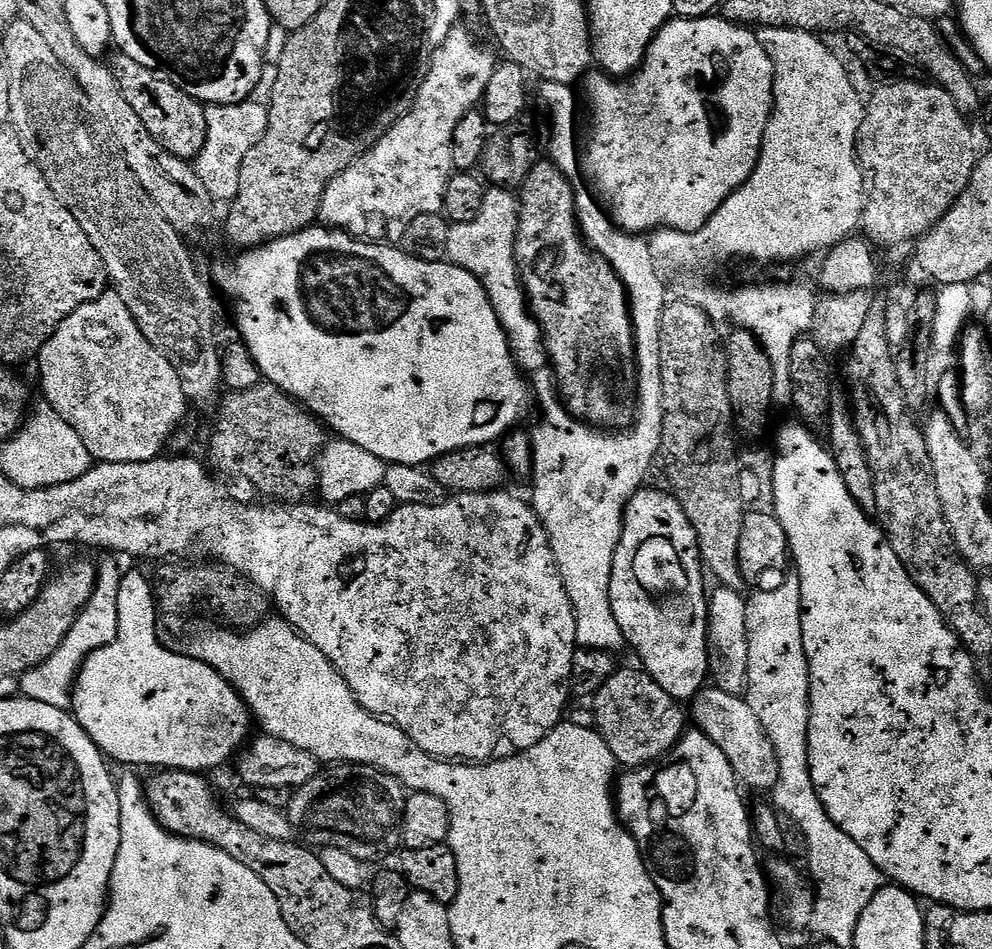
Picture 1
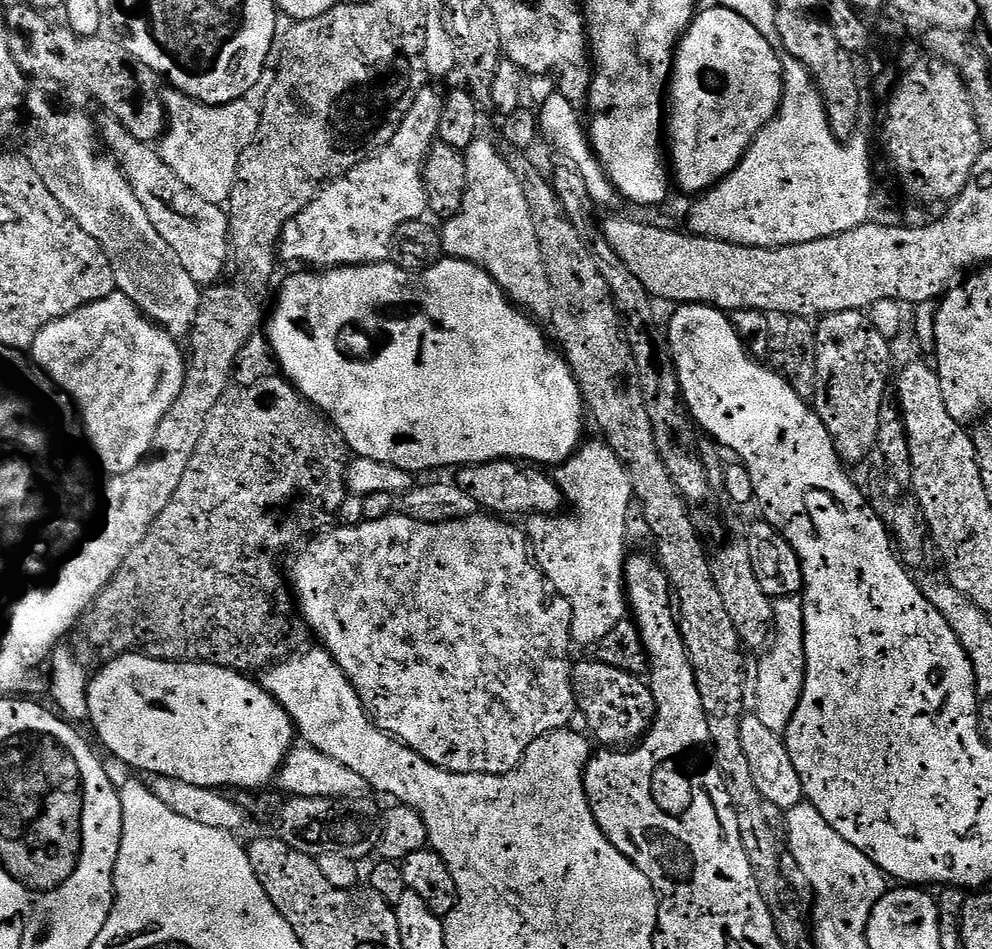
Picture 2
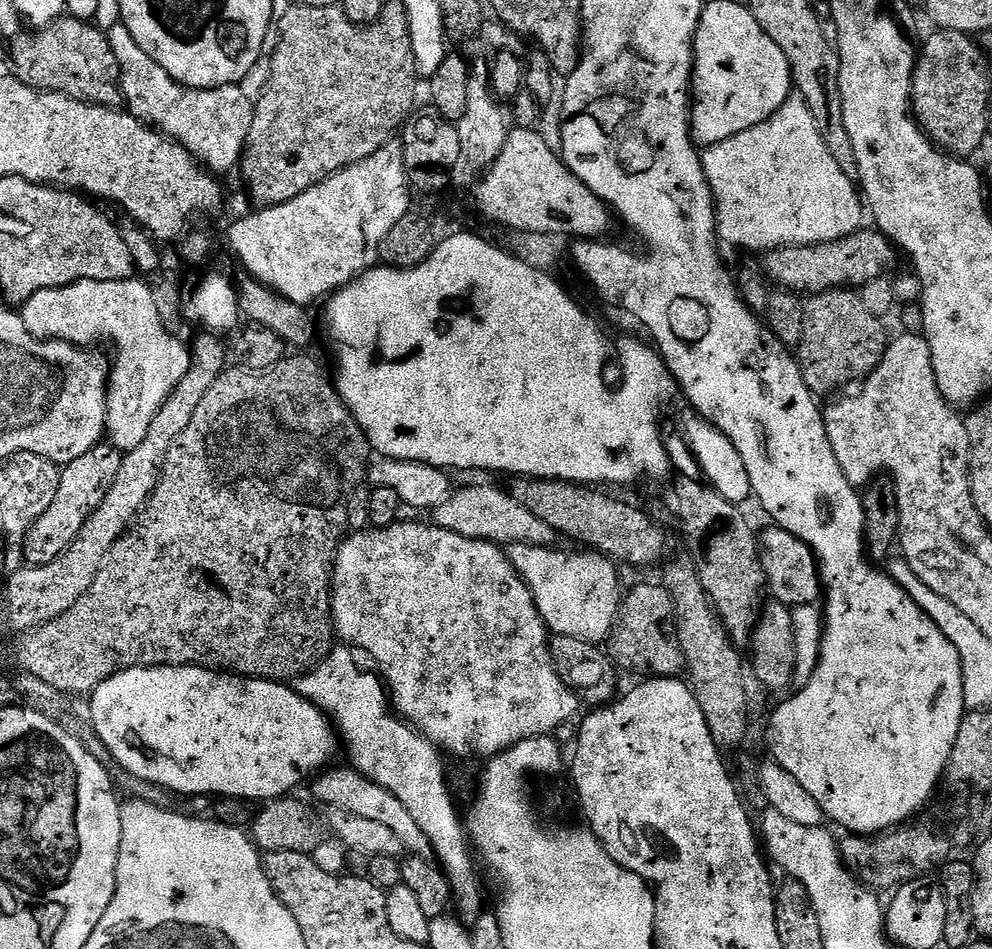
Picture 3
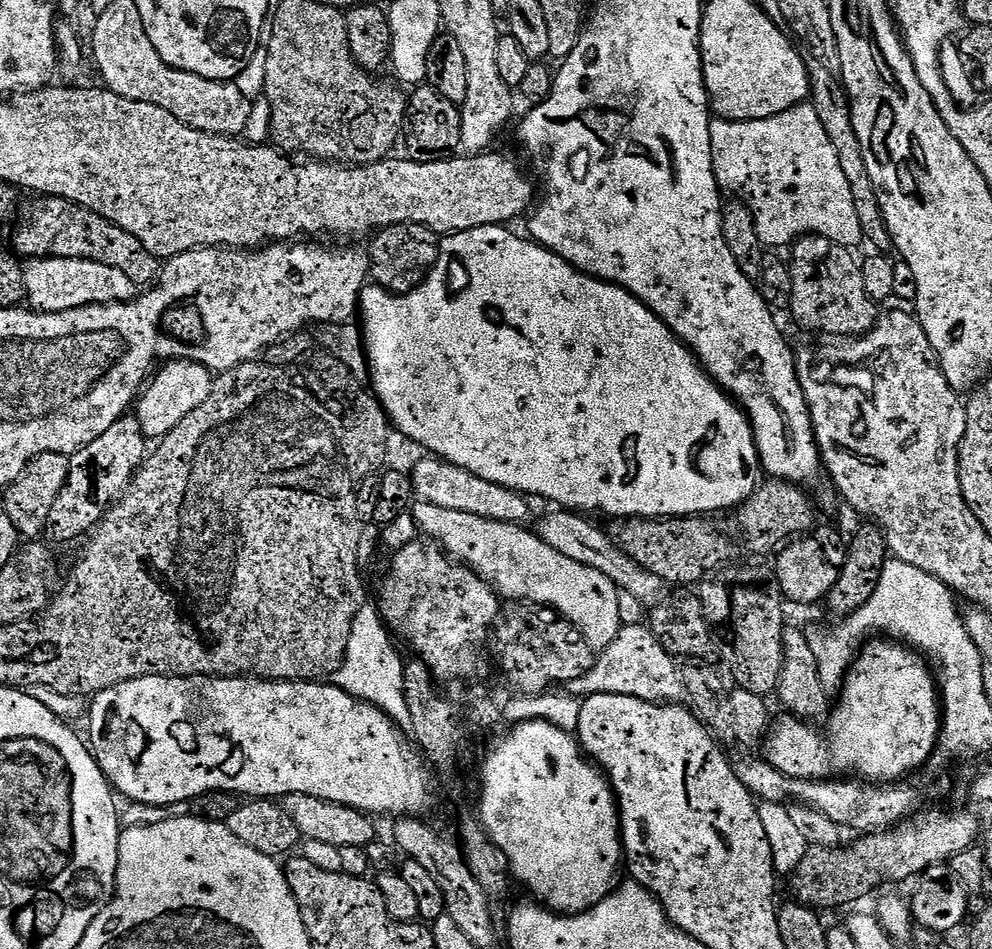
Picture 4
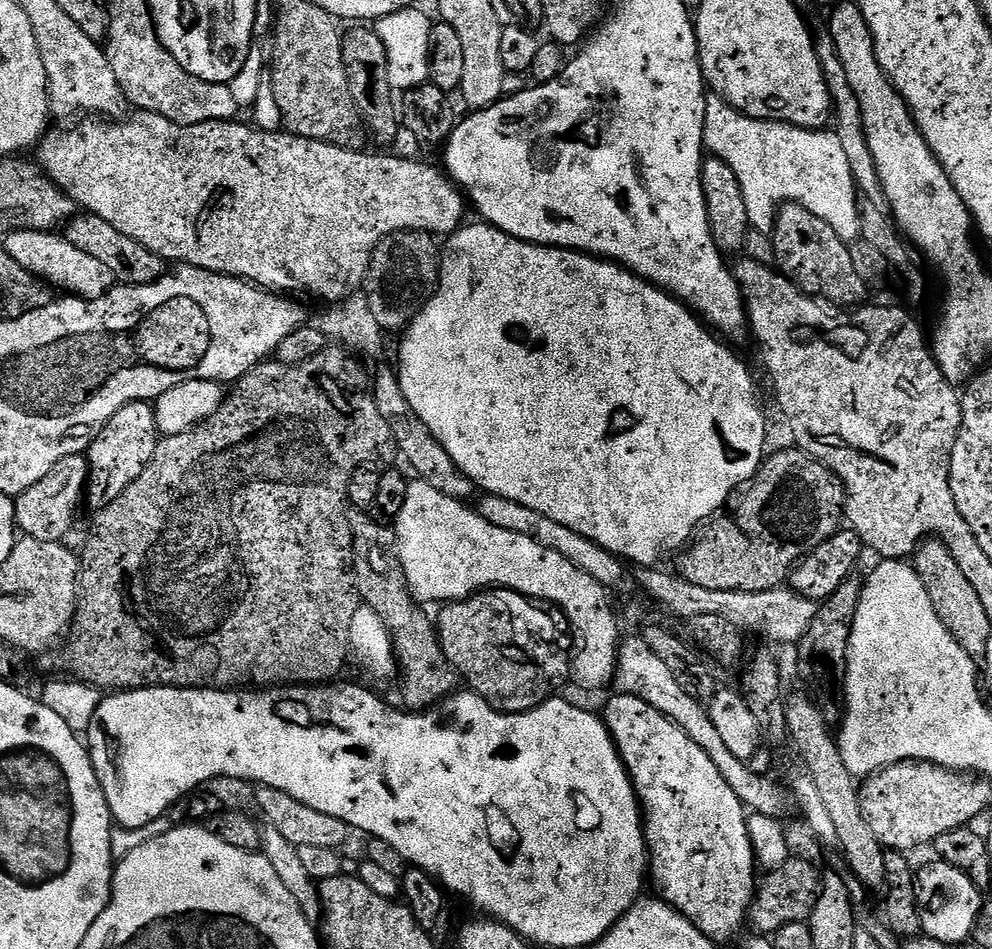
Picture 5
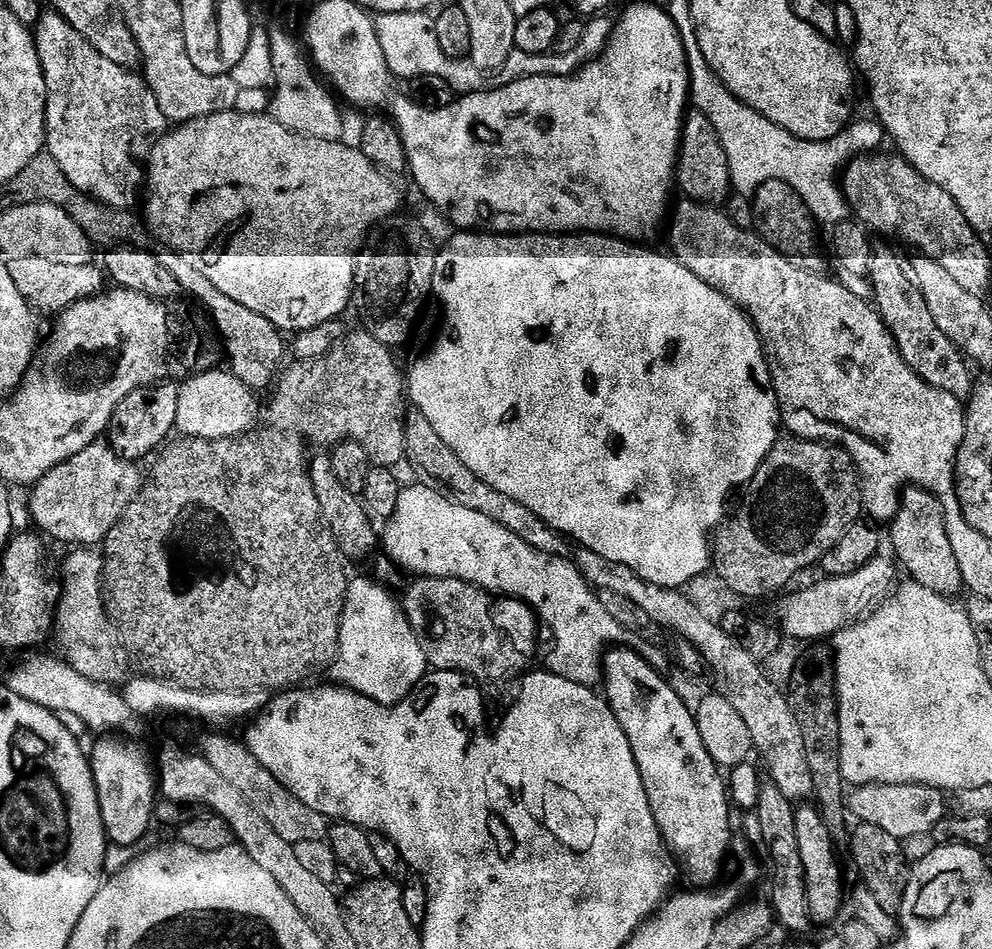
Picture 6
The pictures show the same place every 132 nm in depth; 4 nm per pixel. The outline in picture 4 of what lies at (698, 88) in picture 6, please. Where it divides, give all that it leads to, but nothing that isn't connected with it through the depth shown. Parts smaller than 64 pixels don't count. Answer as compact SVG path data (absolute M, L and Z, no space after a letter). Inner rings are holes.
M805 102L765 120L717 119L712 124L710 138L716 183L725 193L733 192L735 199L748 208L757 238L765 249L787 249L803 236L821 236L832 244L852 250L856 243L865 239L850 182L842 172L838 154L811 103Z

